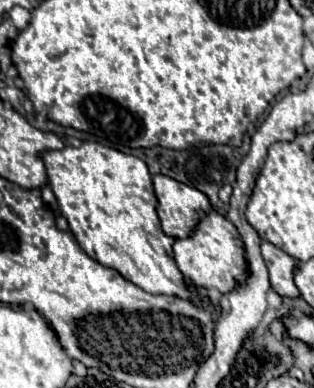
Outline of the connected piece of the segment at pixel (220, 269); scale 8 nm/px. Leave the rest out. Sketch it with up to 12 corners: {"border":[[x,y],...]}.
{"border":[[212,210],[174,242],[198,288],[232,292],[250,270],[236,226]]}

